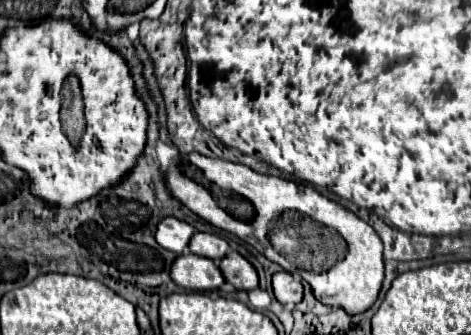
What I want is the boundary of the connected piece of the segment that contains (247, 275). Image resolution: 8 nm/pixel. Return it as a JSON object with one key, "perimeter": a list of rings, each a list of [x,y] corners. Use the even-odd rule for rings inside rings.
{"perimeter":[[[230,252],[222,258],[220,268],[228,284],[238,290],[254,290],[258,288],[258,272],[256,268],[238,252]]]}

